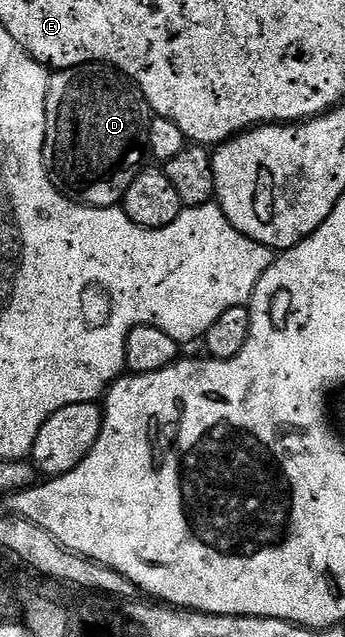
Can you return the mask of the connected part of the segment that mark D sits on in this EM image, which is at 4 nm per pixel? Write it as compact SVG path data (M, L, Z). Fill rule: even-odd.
M82 64L79 68L63 68L50 78L46 95L46 137L42 157L46 172L58 191L89 208L113 208L121 205L128 186L142 171L148 160L148 130L152 113L142 92L117 68L105 64Z

